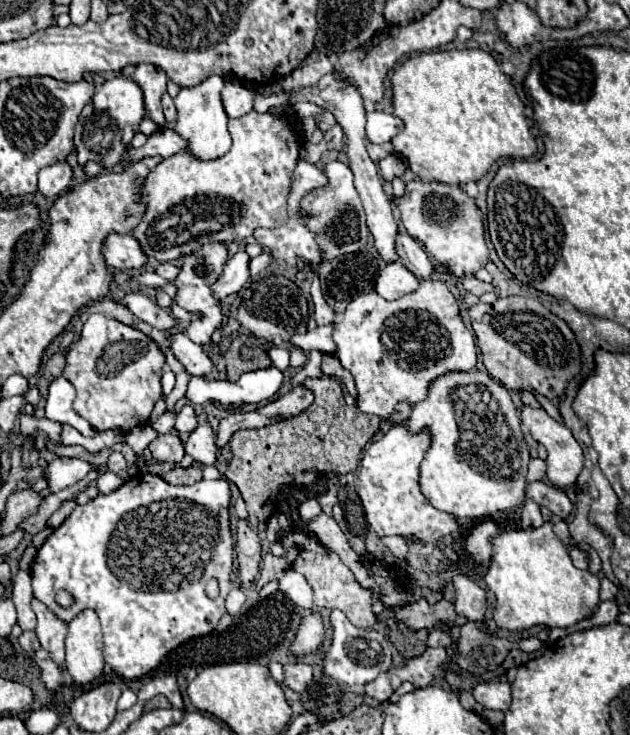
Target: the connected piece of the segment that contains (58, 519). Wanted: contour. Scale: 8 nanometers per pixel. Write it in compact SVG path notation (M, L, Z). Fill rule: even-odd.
M71 499L71 501L63 501L63 505L49 517L49 521L47 521L47 525L49 527L59 527L67 517L69 517L69 513L73 511L77 507L77 503Z

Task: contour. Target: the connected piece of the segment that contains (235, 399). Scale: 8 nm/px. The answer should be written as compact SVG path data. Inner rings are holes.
M277 367L245 373L237 383L191 375L185 397L193 405L203 405L209 401L219 401L221 405L259 403L269 399L279 389L281 381L283 373Z

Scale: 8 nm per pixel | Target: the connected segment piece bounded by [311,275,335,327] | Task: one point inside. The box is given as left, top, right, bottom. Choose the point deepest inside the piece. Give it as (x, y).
(324, 315)

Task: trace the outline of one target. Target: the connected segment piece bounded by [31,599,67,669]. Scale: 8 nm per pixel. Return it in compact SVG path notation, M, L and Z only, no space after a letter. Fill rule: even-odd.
M33 599L31 601L31 609L37 615L37 627L35 633L39 637L39 643L43 649L47 649L51 653L51 659L63 669L63 661L65 661L65 649L63 649L63 641L65 641L65 633L67 633L67 625L63 621L59 621L41 601Z

